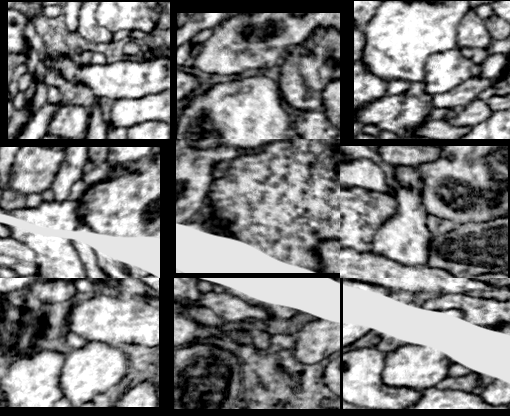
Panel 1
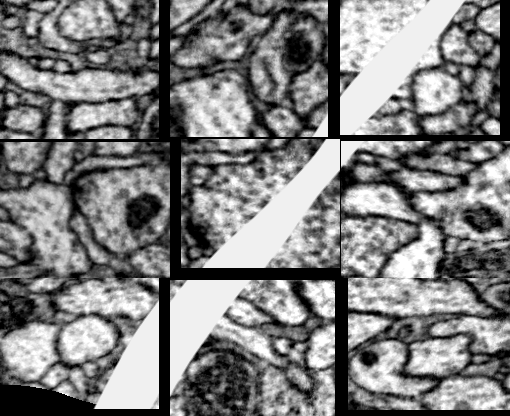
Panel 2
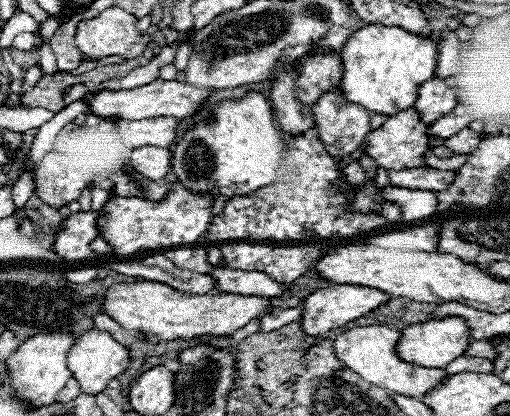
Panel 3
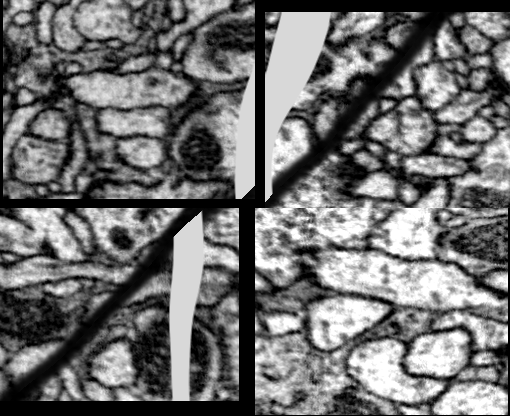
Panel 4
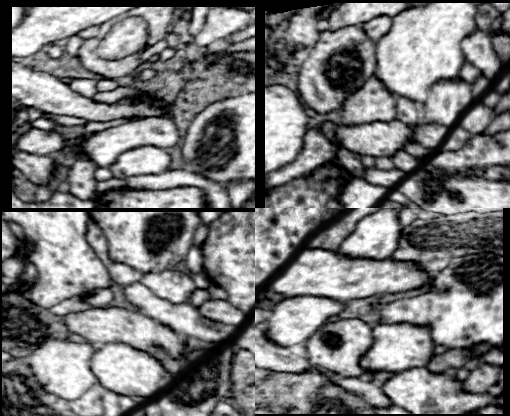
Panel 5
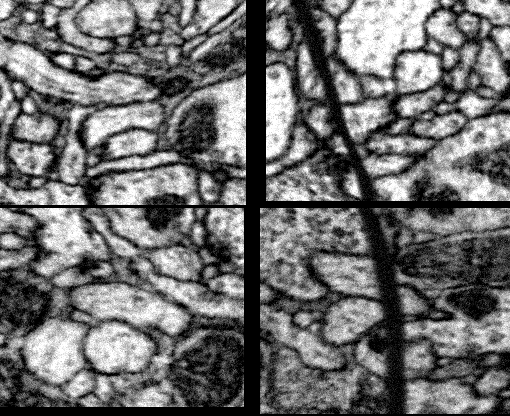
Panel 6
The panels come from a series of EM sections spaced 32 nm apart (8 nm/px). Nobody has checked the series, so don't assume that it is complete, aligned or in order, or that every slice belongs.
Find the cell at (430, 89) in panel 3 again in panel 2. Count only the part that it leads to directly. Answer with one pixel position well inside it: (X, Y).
(433, 90)

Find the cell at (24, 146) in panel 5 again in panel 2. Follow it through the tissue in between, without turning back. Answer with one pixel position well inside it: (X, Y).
(23, 119)

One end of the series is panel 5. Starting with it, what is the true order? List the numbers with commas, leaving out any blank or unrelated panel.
5, 6, 2, 1, 4, 3

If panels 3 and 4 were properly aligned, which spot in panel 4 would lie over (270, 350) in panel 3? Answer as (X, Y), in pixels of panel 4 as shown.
(277, 358)

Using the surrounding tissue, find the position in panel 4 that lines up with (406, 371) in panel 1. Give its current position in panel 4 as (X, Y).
(426, 361)

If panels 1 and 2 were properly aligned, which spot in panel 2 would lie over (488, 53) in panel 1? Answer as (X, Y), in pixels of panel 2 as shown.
(475, 69)

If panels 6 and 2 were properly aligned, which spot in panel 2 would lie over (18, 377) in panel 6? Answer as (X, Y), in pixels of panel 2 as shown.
(0, 372)

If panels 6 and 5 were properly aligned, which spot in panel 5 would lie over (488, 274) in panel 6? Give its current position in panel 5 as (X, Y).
(496, 245)

